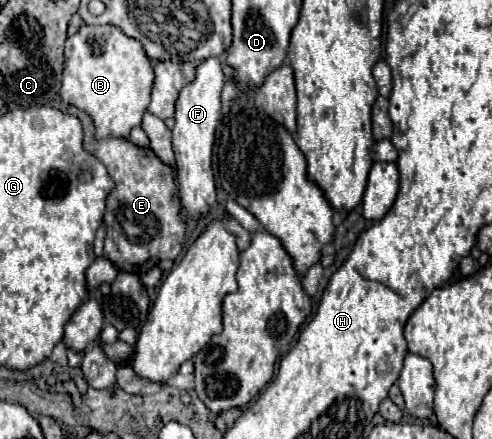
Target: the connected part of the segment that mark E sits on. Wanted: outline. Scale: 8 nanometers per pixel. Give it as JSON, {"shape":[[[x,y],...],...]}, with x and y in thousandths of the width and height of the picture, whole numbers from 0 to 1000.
{"shape":[[[138,241],[138,260],[163,269],[171,296],[171,342],[199,360],[232,410],[232,433],[215,451],[215,542],[211,583],[236,601],[236,610],[268,624],[293,624],[325,592],[358,592],[370,569],[370,533],[378,524],[366,497],[362,456],[354,456],[354,387],[333,374],[305,337],[280,337],[252,314],[191,319],[187,273],[159,246]]]}

